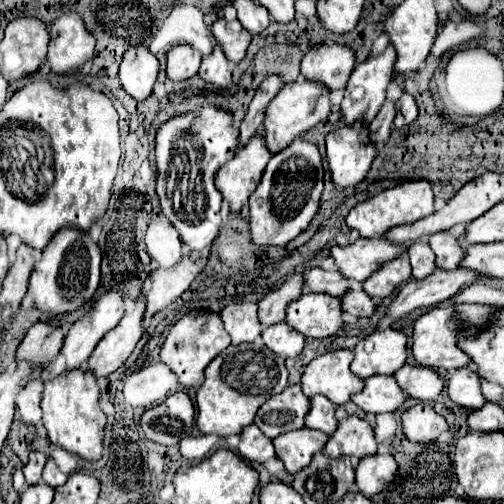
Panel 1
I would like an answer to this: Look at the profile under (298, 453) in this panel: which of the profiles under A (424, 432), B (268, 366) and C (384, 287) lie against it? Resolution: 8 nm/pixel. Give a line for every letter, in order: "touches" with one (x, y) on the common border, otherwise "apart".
A: apart
B: apart
C: apart

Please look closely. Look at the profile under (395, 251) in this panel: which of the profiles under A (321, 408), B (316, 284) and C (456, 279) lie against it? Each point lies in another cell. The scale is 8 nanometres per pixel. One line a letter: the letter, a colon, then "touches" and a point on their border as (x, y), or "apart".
A: apart
B: touches (346, 277)
C: apart

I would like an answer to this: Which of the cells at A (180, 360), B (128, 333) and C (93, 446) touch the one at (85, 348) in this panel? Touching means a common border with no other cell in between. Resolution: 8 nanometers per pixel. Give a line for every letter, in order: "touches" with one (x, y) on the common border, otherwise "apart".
A: apart
B: touches (101, 338)
C: touches (74, 369)

